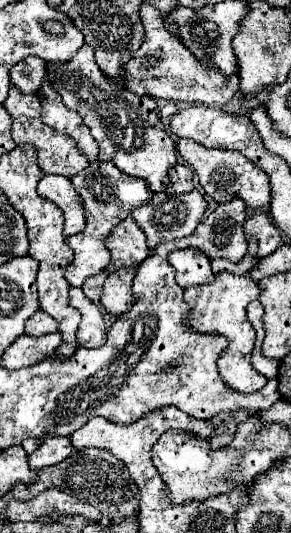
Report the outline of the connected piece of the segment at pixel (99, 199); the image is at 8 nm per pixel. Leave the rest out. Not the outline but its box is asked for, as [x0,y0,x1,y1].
[65,160,151,286]

